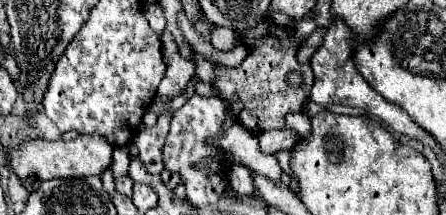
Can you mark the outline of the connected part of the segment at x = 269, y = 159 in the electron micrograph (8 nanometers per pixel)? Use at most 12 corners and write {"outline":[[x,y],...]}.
{"outline":[[237,122],[209,140],[233,162],[281,178],[275,156],[259,152],[259,138]]}

